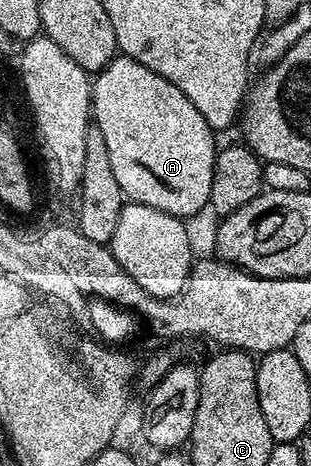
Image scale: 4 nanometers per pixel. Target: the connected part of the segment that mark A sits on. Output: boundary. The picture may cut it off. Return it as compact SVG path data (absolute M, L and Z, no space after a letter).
M123 54L117 55L116 59L108 63L108 67L99 72L92 84L92 116L95 127L100 128L102 138L106 138L106 150L110 150L110 170L114 170L114 178L118 178L118 186L131 203L145 204L154 210L162 210L166 214L181 218L189 218L188 216L194 215L195 212L209 207L210 182L214 178L214 162L216 161L218 143L216 144L215 138L212 137L215 136L214 130L206 122L206 118L202 118L202 114L198 114L198 106L194 106L194 102L190 102L190 98L186 98L186 94L182 94L182 90L178 90L178 86L174 86L154 70L142 66L137 60L132 60Z

